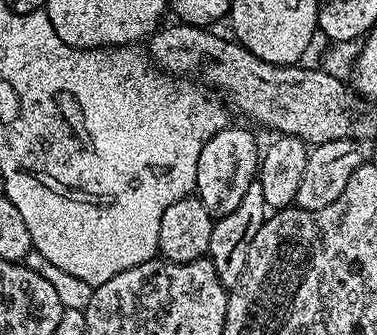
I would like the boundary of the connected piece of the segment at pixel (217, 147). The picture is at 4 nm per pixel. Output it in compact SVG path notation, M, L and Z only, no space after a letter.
M229 127L220 133L215 133L202 147L202 155L196 168L195 192L213 218L225 217L242 203L246 191L257 180L260 167L261 150L254 148L256 137L248 129Z

